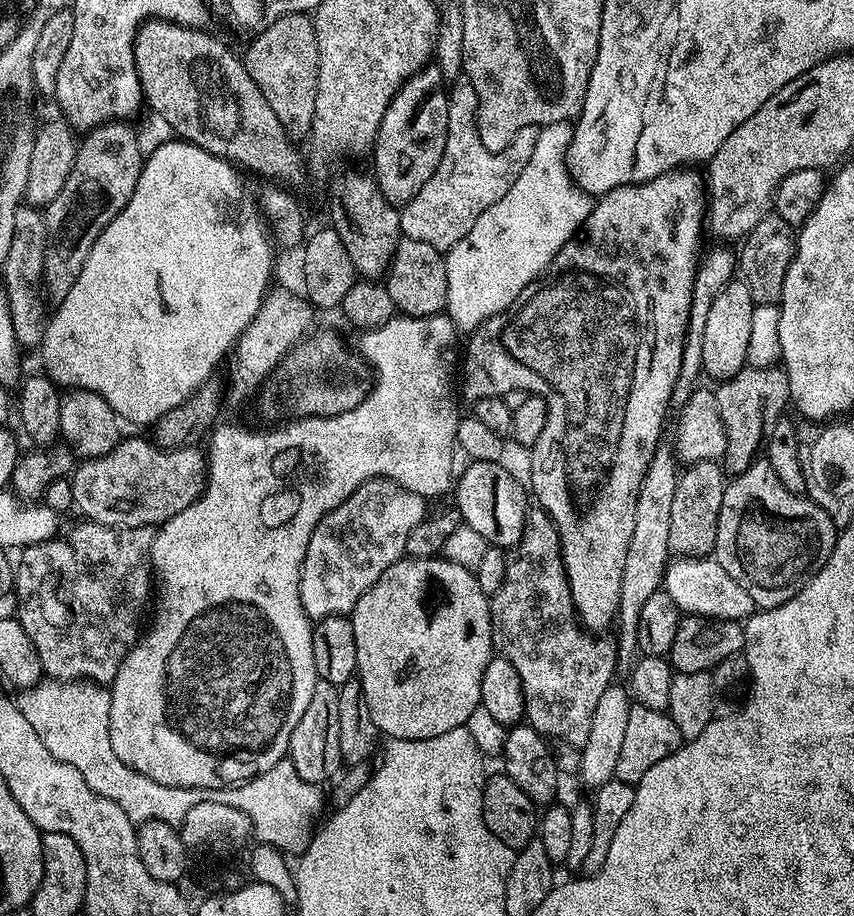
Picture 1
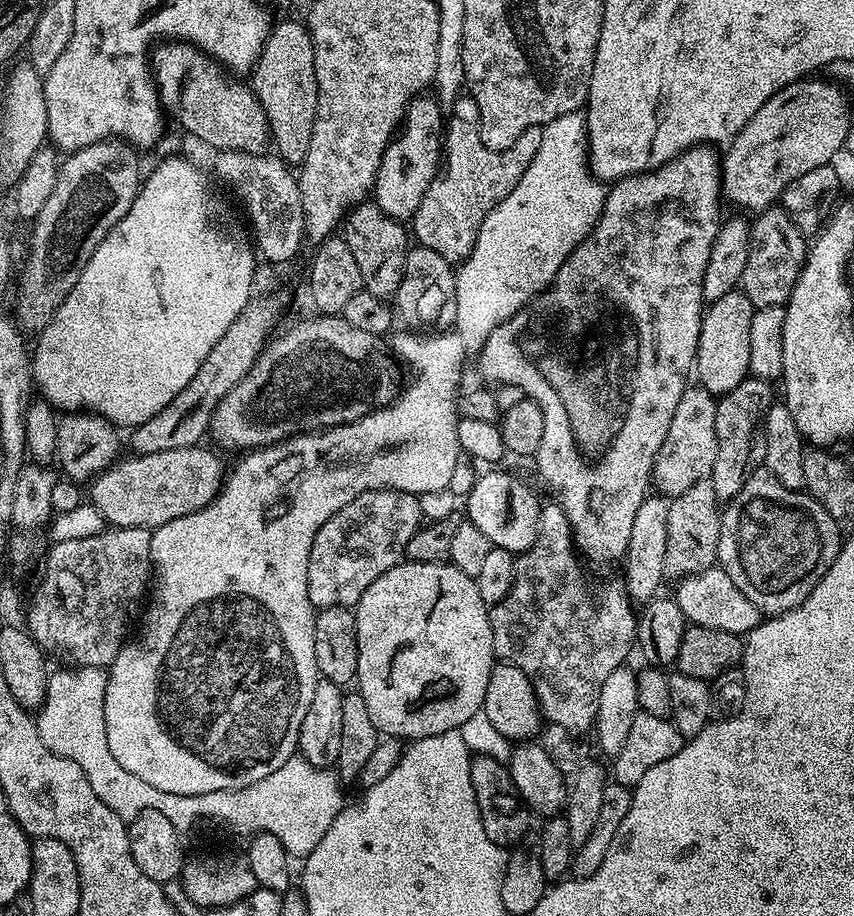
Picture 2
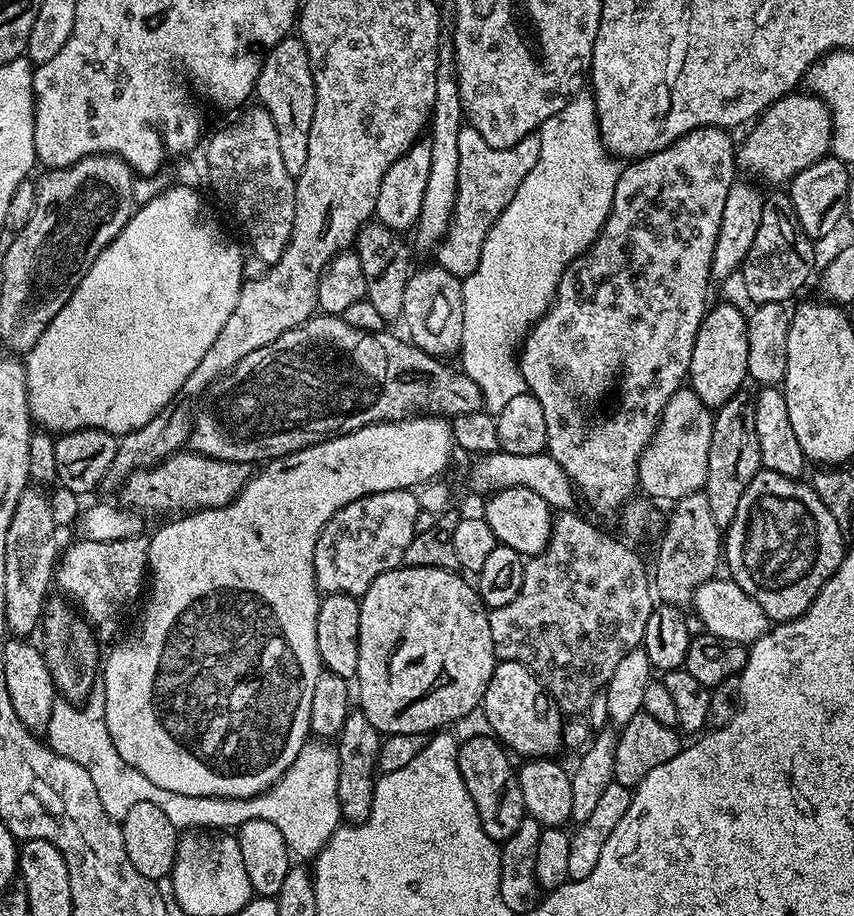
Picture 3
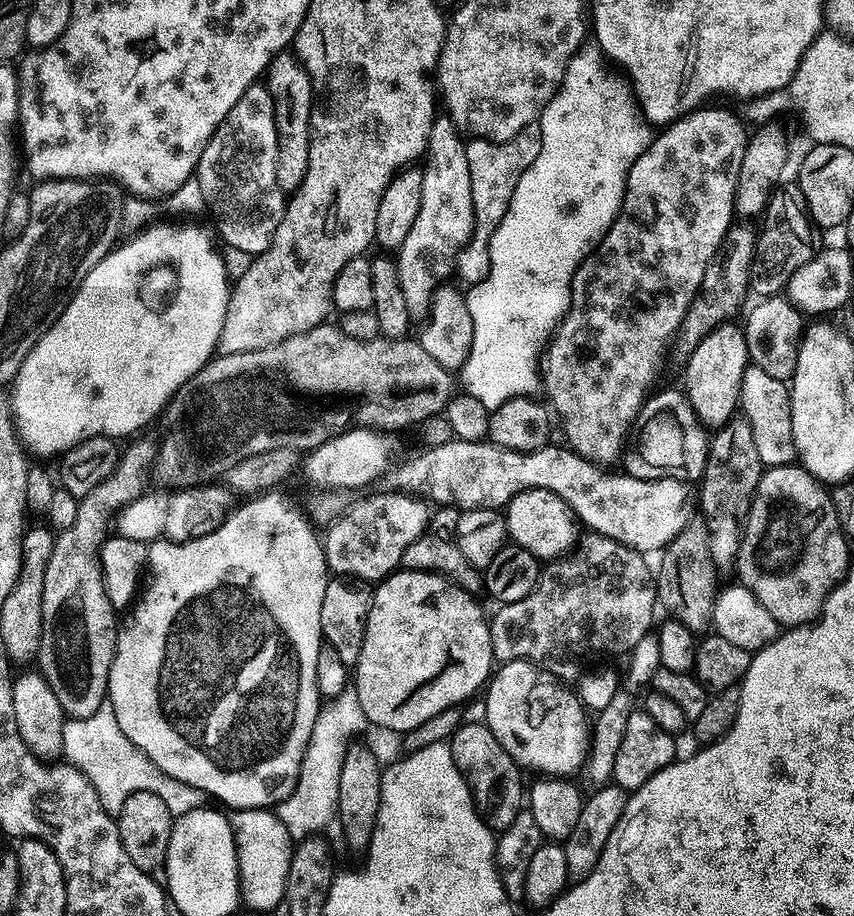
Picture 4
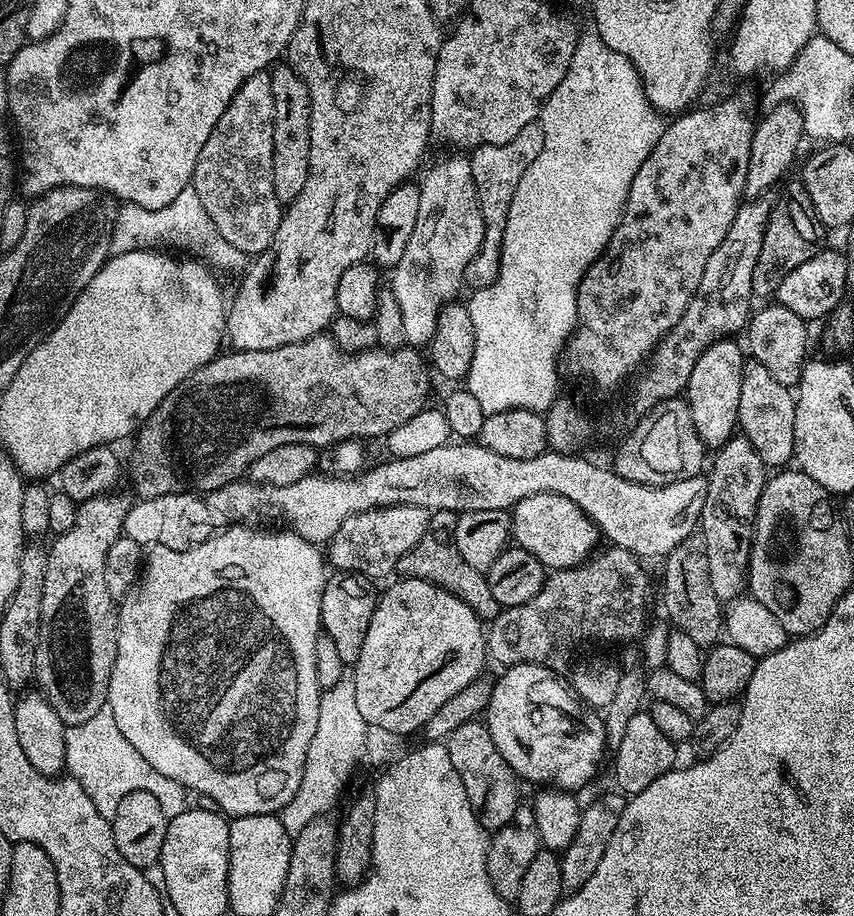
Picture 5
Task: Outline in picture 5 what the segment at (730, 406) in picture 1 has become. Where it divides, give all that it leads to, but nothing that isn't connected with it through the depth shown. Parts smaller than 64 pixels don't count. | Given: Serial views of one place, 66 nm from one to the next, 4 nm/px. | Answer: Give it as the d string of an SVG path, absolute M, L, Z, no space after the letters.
M733 434L725 444L715 449L710 467L706 472L706 502L702 506L698 535L704 541L706 562L710 566L710 586L714 586L714 594L722 602L731 602L745 591L748 579L748 555L752 549L752 525L756 523L756 507L758 498L762 498L766 465L758 458L758 450L743 434Z

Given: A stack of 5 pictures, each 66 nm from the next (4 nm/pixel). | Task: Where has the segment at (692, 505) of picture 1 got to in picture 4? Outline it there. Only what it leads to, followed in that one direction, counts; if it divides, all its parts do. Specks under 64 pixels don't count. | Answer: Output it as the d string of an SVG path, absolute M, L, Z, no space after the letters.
M692 518L684 529L659 553L660 568L655 569L656 599L671 619L682 622L694 634L709 631L712 606L716 601L718 569L710 554L710 534L703 518Z

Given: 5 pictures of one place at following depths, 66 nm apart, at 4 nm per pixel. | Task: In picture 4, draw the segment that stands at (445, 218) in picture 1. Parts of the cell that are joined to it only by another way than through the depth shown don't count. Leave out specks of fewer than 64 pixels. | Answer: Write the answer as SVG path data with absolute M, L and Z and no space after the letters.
M539 123L526 126L514 138L501 144L495 144L490 138L472 138L465 143L466 166L470 168L470 194L472 195L472 236L468 243L457 253L454 272L471 286L484 279L490 266L490 238L492 232L502 222L506 210L510 206L510 198L514 198L514 186L518 186L518 178L534 166L534 158L542 151L542 130Z

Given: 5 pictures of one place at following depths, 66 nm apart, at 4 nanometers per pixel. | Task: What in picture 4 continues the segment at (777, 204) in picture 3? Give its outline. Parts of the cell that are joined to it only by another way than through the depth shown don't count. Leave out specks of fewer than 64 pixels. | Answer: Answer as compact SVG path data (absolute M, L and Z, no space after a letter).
M777 187L768 200L762 215L764 225L760 228L760 237L755 237L752 265L748 275L748 286L751 295L756 298L781 295L788 283L806 262L814 255L812 248L812 232L814 225L795 187Z

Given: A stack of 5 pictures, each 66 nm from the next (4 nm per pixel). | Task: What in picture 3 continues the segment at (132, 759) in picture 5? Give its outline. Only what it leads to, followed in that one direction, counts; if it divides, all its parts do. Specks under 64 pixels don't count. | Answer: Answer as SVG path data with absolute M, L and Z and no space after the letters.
M93 687L91 696L81 704L57 699L54 714L50 714L46 743L58 754L78 762L78 766L90 774L94 790L98 790L98 799L102 801L102 810L106 810L112 820L122 822L138 802L154 802L178 830L220 830L220 820L212 820L212 796L174 794L174 790L162 790L162 786L154 786L146 774L130 766L118 754L106 730L103 687Z

